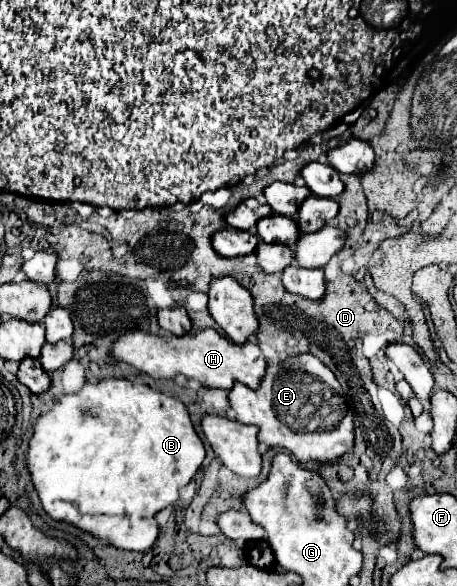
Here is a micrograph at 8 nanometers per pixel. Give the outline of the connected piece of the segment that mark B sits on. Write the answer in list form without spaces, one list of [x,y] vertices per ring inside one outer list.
[[[129,379],[89,381],[79,393],[63,395],[49,413],[43,413],[37,419],[27,453],[35,489],[43,509],[53,519],[73,523],[117,549],[134,552],[144,552],[155,545],[159,527],[153,517],[179,499],[179,489],[193,479],[203,459],[205,447],[189,419],[187,407],[177,397]]]

